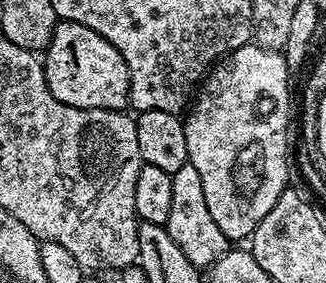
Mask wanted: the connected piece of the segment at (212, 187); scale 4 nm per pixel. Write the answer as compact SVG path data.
M250 42L213 66L184 119L188 161L198 169L198 177L202 177L202 193L206 193L210 217L214 217L218 229L226 233L229 241L251 237L258 221L274 209L278 197L289 186L288 75L290 69L281 52L268 51Z

